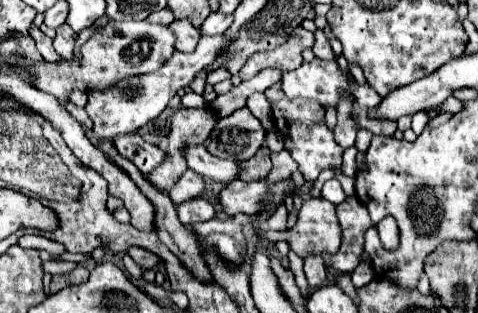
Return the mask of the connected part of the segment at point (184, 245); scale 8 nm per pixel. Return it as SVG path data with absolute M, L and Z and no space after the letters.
M120 155L110 157L110 159L116 161L116 165L120 165L122 169L126 169L126 173L128 173L128 175L136 181L136 185L140 187L140 191L144 191L144 195L146 195L150 201L156 203L156 229L158 229L160 241L180 259L180 263L182 263L198 281L202 281L202 283L212 283L214 279L212 279L212 275L210 275L210 269L204 265L204 259L200 257L200 247L198 247L196 235L180 223L180 219L178 219L178 215L176 215L176 207L174 207L174 203L170 201L170 197L164 197L164 193L160 193L158 189L152 189L152 185L148 185L148 179L146 179L146 177L136 169L136 165L132 165L128 159L124 159L124 157L120 157Z

